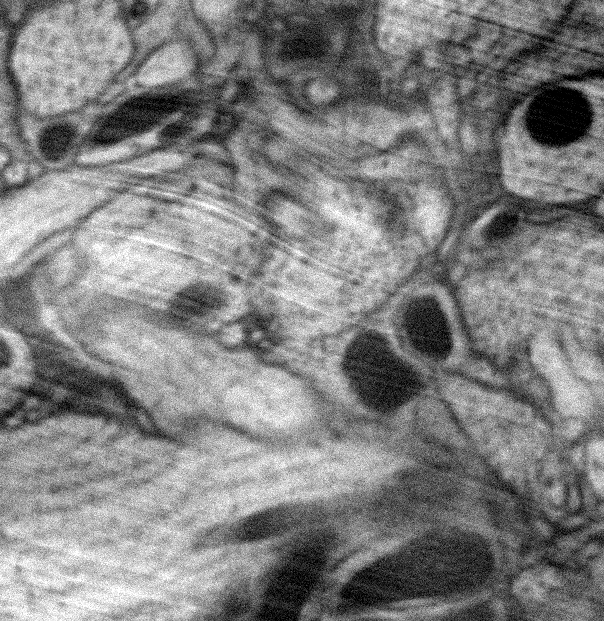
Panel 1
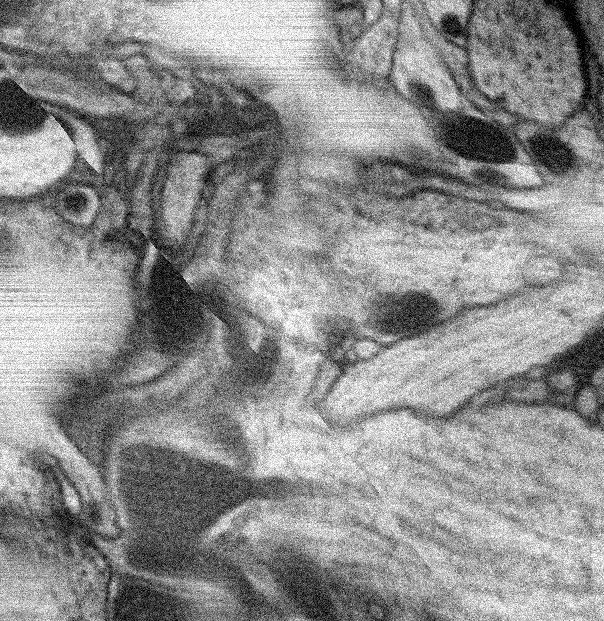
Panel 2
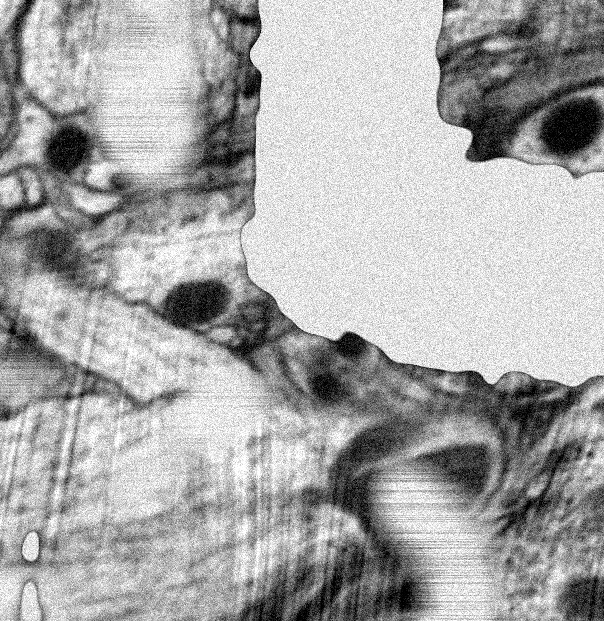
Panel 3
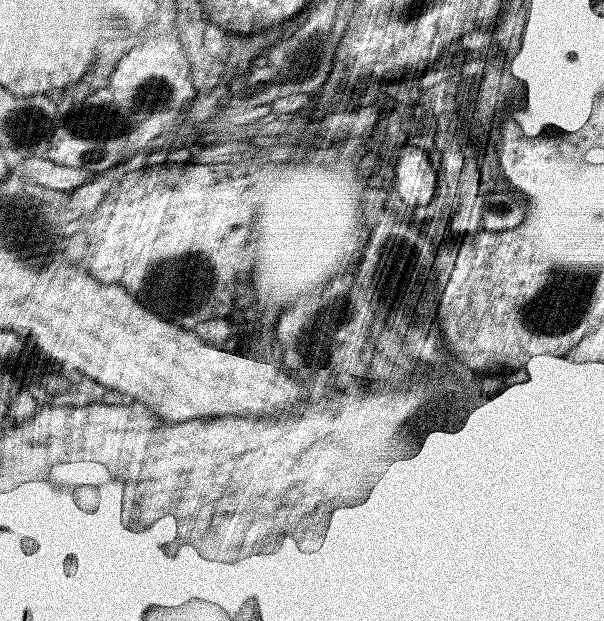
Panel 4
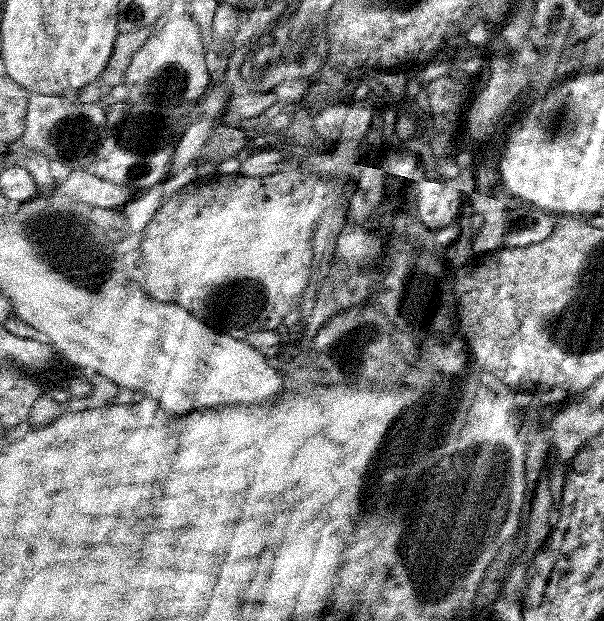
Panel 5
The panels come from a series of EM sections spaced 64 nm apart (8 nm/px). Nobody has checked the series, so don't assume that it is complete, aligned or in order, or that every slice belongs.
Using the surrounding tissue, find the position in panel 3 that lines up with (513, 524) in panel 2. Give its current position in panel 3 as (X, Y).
(76, 506)

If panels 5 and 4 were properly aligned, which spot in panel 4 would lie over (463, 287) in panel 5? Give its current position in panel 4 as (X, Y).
(441, 263)

